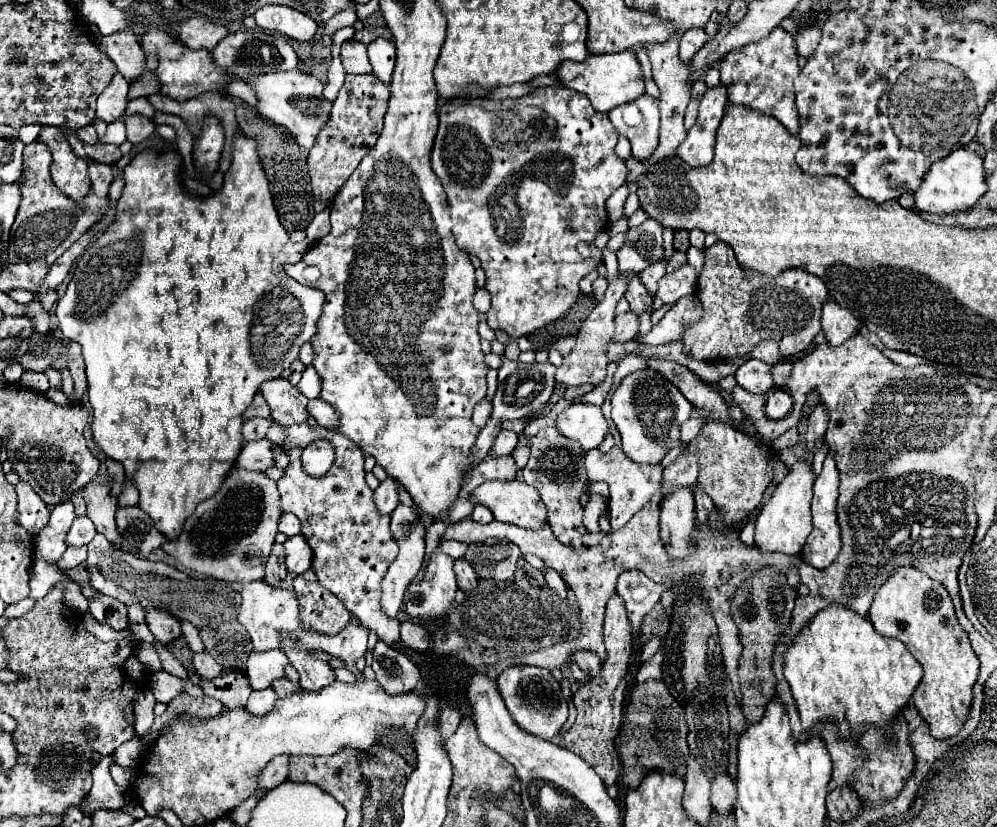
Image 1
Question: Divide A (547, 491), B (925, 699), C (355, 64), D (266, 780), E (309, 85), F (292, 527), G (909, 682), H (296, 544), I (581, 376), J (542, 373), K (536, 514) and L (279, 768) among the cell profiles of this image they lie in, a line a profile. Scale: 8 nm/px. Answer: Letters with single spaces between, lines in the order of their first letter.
A
B
C
D L
E
F
G
H
I
J
K

